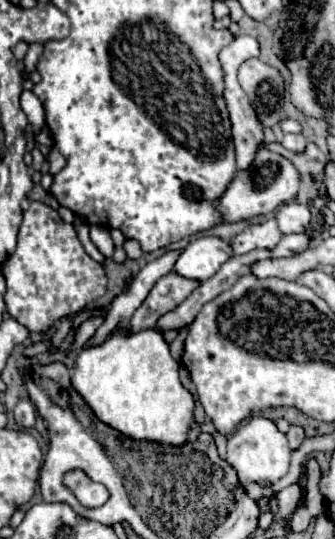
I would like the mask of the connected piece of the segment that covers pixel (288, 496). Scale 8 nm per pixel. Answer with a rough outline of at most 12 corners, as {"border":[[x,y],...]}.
{"border":[[292,484],[278,492],[278,516],[294,512],[304,488]]}

